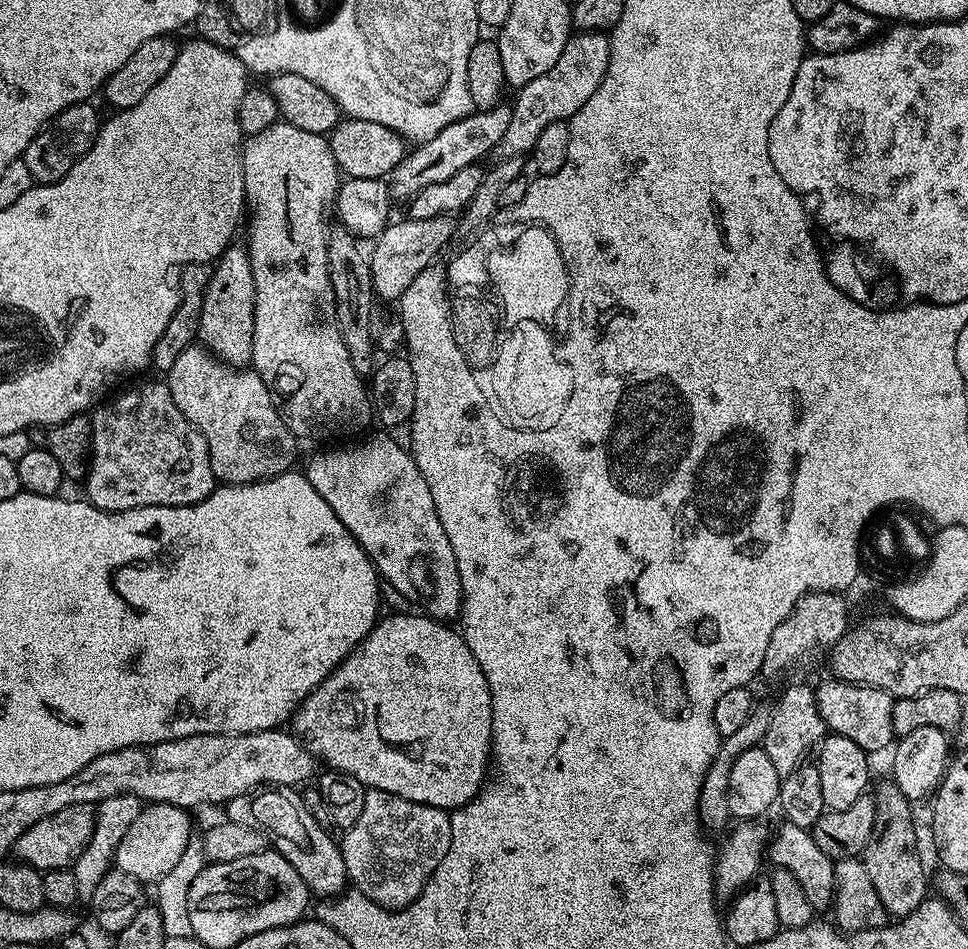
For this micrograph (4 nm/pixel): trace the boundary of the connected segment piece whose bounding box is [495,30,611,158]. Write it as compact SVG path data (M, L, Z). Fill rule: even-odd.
M580 30L569 36L566 46L562 46L562 54L546 74L534 78L534 82L526 82L515 93L516 104L511 105L512 117L510 126L502 142L496 147L495 155L500 158L521 156L531 153L538 134L550 124L559 120L569 121L582 106L586 106L590 94L598 90L602 78L606 74L606 66L610 62L609 33L604 30Z

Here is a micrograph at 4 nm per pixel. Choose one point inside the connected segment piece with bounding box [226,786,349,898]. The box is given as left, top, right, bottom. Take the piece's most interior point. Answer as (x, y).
(278, 812)

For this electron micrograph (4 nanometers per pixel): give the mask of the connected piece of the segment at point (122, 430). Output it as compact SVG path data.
M165 381L144 382L124 391L117 400L103 404L90 416L92 442L82 481L83 495L89 504L107 512L125 512L142 506L182 506L206 498L217 487L216 475L210 470L206 438L178 410Z

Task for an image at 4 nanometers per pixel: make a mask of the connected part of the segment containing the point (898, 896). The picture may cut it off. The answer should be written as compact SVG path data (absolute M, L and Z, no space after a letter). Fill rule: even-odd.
M891 782L880 784L874 788L876 797L876 821L872 831L872 840L866 845L862 859L866 866L866 874L870 874L870 882L874 882L874 890L878 890L878 898L882 898L882 906L888 911L889 917L903 918L911 914L922 903L930 892L930 876L924 873L924 864L920 861L920 852L916 849L916 828L912 825L913 805L905 799L902 790Z

